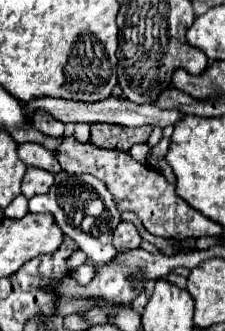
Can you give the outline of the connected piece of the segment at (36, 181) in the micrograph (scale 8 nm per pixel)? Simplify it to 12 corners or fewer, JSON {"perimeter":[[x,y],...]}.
{"perimeter":[[28,168],[22,180],[22,194],[32,198],[46,194],[54,174]]}

